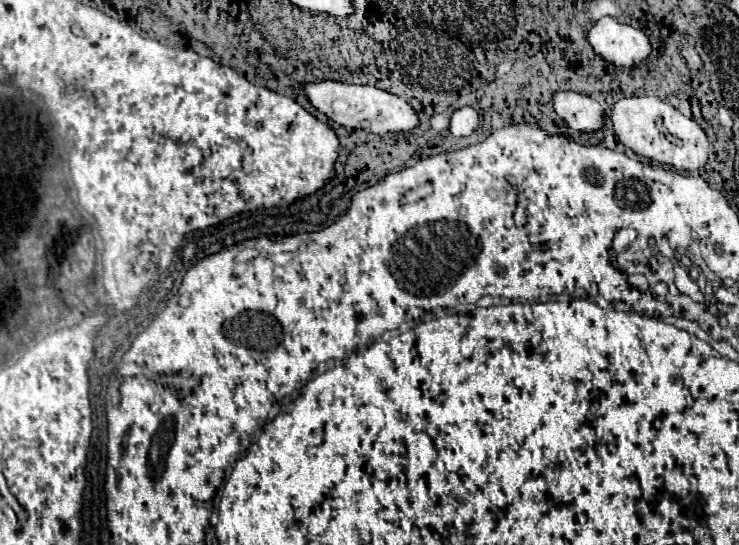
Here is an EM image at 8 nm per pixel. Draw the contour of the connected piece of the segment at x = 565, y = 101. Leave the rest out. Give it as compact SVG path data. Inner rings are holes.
M554 92L552 96L556 114L566 120L572 130L594 132L604 126L604 108L590 96L578 92Z

